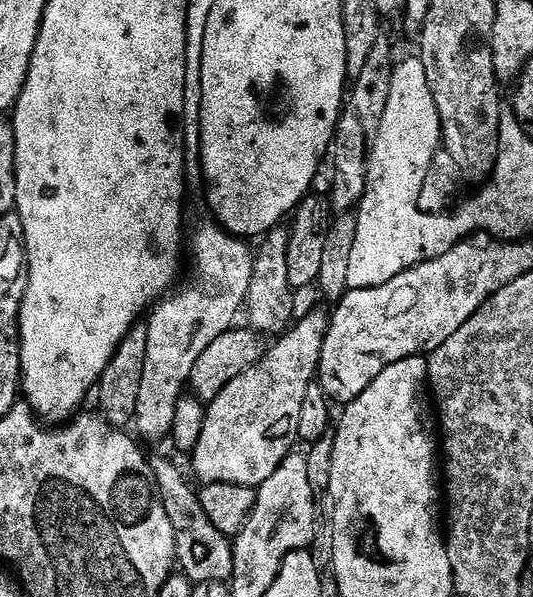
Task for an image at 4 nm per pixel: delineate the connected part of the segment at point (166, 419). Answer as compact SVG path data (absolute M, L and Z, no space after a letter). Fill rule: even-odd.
M215 221L202 224L193 235L191 232L190 247L191 243L192 267L196 270L196 276L192 279L192 287L182 288L183 286L181 286L175 293L159 300L151 308L150 314L146 319L148 324L146 369L142 373L142 385L138 389L138 409L134 420L134 428L136 427L137 431L135 431L135 434L141 440L167 440L171 436L176 402L181 399L189 386L192 370L198 361L198 357L202 357L202 353L206 353L210 341L218 341L218 337L222 337L222 333L231 331L237 326L236 314L239 311L241 314L245 310L248 301L252 270L256 264L253 248L251 246L248 248L244 244L247 242L243 238L229 235Z

